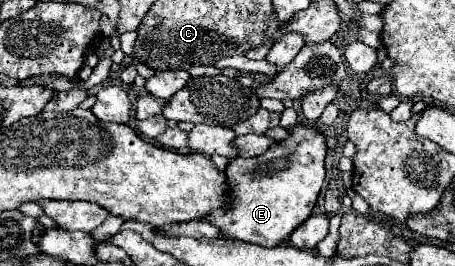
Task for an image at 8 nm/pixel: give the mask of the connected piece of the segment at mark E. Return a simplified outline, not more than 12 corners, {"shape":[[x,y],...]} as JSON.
{"shape":[[290,137],[226,169],[222,237],[276,247],[312,215],[326,137]]}

